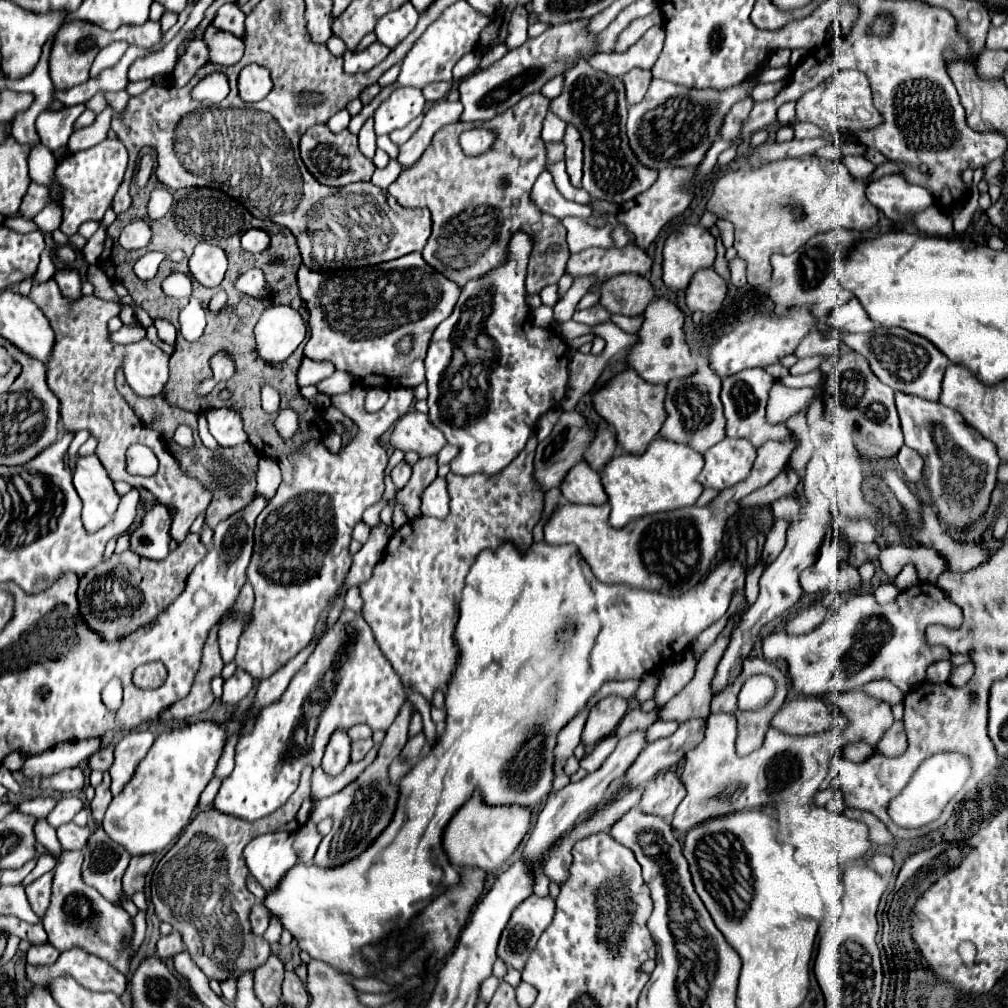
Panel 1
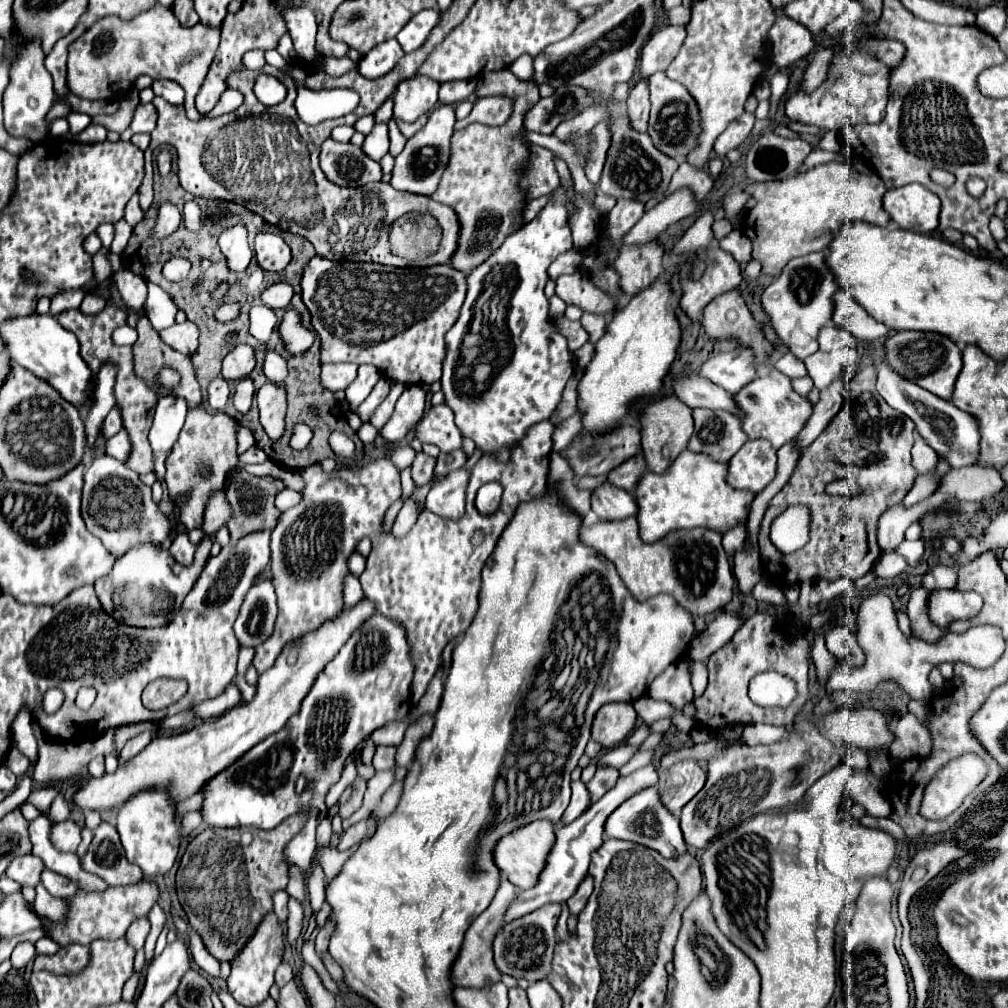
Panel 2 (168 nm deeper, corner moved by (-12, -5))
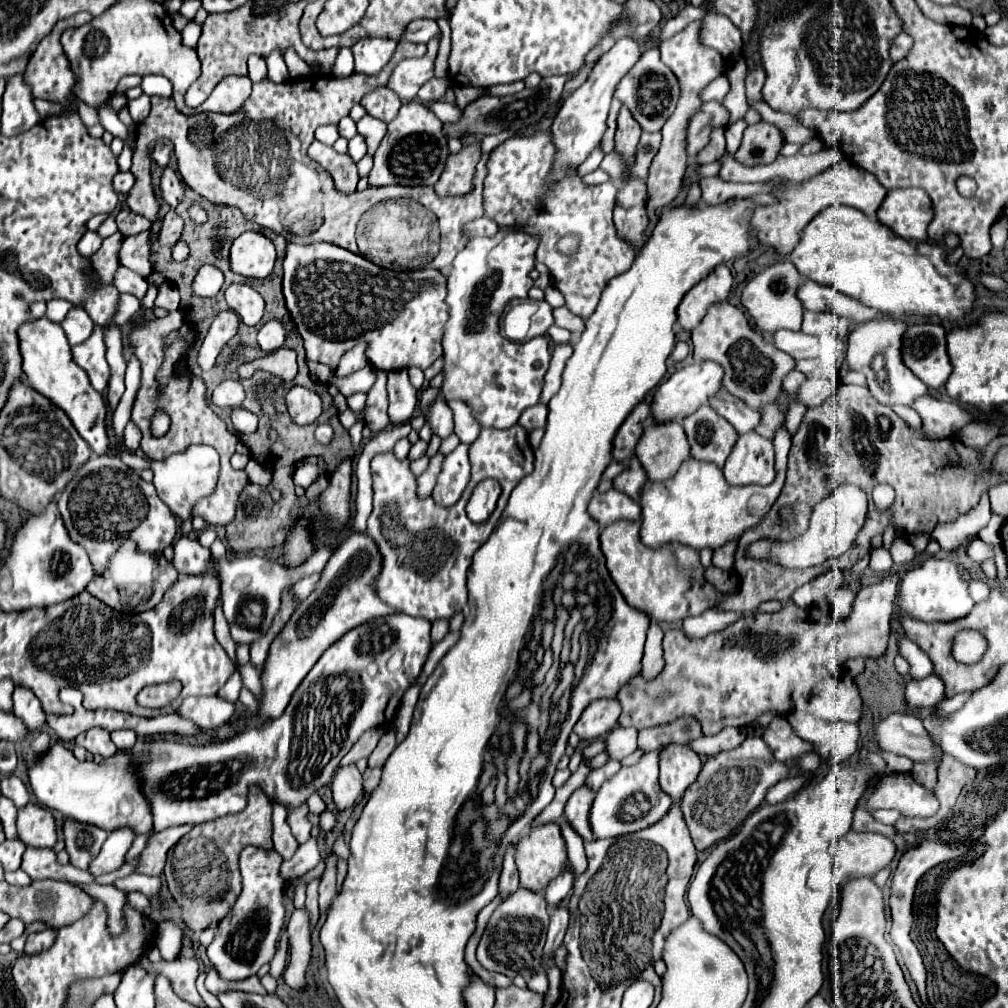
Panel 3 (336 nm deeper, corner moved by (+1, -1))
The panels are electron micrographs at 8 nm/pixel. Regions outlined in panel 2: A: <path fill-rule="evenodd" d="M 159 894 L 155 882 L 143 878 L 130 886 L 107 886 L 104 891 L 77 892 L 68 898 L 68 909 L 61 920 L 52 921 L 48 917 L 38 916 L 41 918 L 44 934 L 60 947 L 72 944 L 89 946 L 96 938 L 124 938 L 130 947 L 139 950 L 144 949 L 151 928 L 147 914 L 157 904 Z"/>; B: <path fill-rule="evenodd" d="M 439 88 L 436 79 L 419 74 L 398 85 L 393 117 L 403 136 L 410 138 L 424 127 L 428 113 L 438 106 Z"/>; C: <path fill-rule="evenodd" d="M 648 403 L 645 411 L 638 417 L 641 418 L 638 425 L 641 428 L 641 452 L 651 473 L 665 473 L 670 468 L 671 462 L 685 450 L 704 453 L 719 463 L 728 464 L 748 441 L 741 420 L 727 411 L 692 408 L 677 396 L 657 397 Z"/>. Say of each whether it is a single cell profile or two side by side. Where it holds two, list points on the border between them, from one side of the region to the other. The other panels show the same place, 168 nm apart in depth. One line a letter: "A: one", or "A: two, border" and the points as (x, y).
A: two, border (146, 916), (136, 918), (127, 927), (124, 937)
B: two, border (427, 114), (423, 113), (411, 122), (394, 118)
C: two, border (693, 408), (693, 432), (687, 443), (688, 449)

